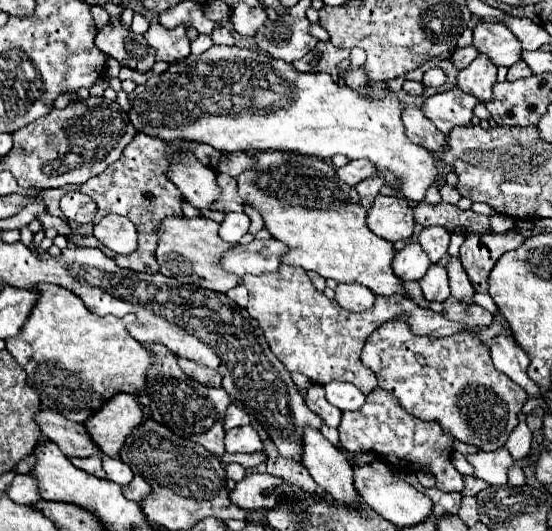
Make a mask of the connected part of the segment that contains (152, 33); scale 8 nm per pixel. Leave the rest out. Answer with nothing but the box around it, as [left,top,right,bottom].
[144,20,191,62]

